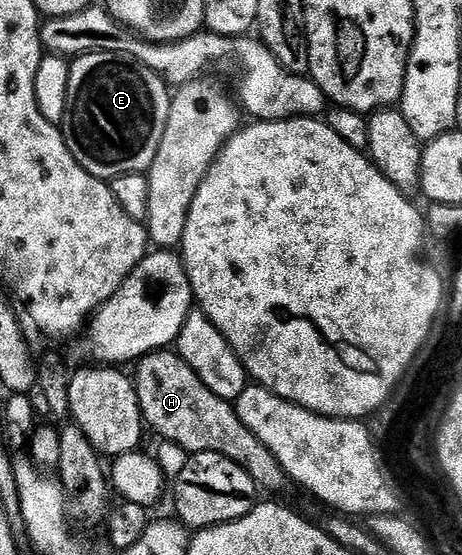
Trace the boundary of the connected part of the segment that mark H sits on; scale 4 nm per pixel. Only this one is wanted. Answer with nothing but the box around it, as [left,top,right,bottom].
[136,351,283,493]

